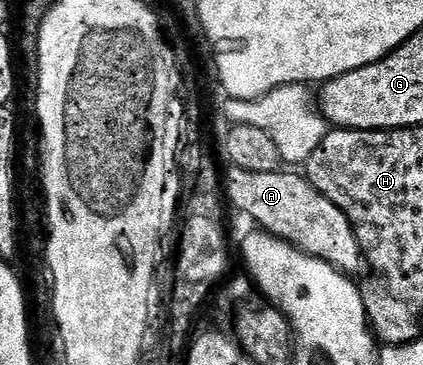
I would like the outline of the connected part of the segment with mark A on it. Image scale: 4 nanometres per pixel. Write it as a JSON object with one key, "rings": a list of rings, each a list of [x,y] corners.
{"rings":[[[229,166],[223,172],[223,192],[228,203],[232,207],[234,204],[243,215],[250,216],[258,229],[294,244],[300,252],[335,266],[350,278],[360,277],[360,272],[366,271],[367,261],[347,214],[343,214],[331,198],[319,194],[319,190],[315,190],[312,182],[300,171],[255,174],[255,170]]]}

